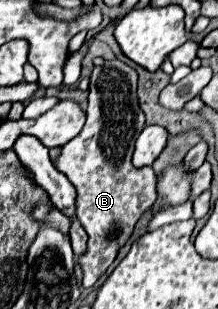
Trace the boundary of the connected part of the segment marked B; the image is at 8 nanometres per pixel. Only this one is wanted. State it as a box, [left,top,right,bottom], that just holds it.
[54,59,156,287]

